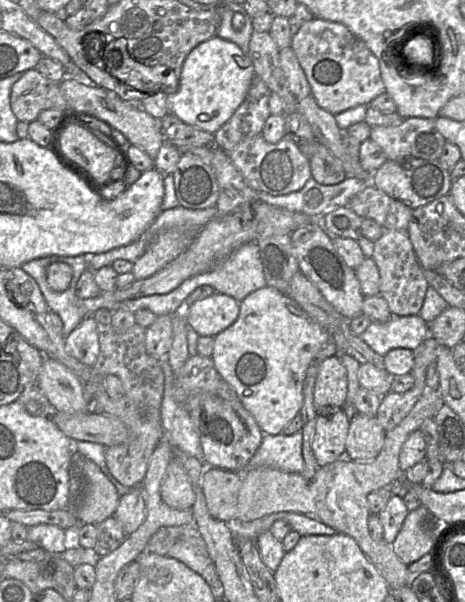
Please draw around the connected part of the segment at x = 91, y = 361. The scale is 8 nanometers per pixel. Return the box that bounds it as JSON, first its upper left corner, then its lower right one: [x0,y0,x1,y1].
[65,315,99,367]

